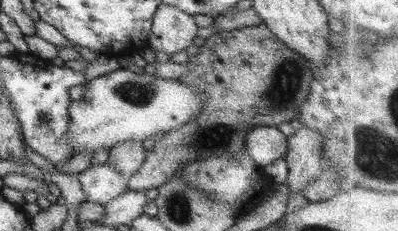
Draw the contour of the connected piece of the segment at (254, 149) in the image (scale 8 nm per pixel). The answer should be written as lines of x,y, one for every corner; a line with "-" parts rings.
265,125
253,127
245,135
244,150
261,167
284,159
287,153
287,136
278,128

